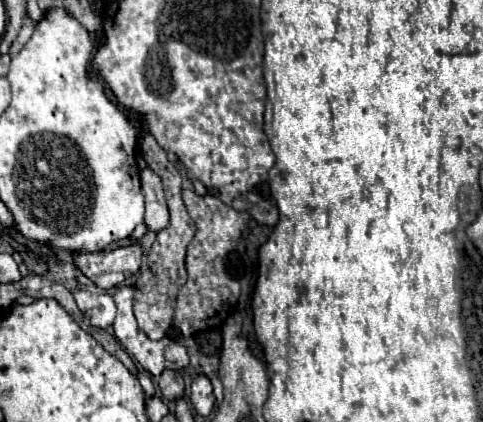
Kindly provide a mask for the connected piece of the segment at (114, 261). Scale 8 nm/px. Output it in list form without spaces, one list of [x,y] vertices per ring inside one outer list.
[[[131,244],[111,252],[83,252],[75,254],[77,268],[91,278],[97,286],[109,290],[119,286],[127,276],[135,274],[141,266],[141,246]]]

